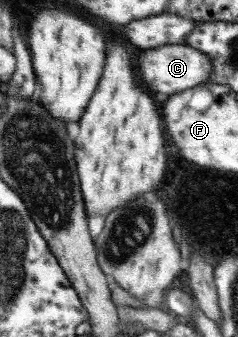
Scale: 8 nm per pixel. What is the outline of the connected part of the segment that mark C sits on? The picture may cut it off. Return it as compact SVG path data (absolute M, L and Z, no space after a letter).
M189 44L162 46L162 48L153 48L152 50L142 50L142 54L138 56L138 68L142 80L145 80L147 87L152 88L154 92L176 94L176 92L182 92L182 90L188 90L188 88L208 82L213 75L213 60Z

